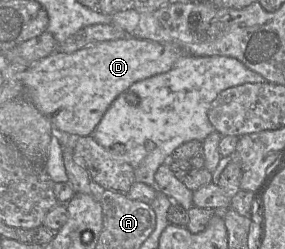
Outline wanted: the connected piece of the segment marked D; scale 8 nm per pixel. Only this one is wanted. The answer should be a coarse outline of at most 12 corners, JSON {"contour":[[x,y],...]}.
{"contour":[[127,36],[60,50],[22,74],[54,129],[91,136],[176,45]]}

